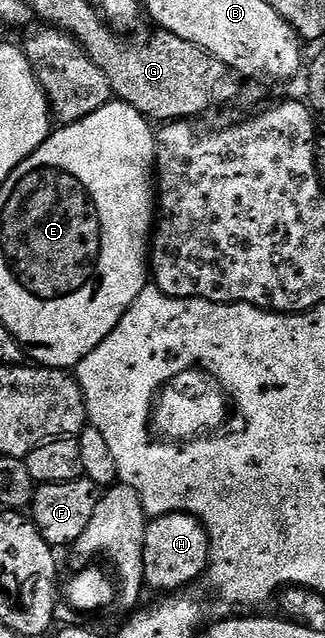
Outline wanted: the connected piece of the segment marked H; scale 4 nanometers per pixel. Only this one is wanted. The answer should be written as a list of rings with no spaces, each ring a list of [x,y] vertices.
[[[175,511],[169,515],[155,516],[145,526],[144,548],[142,549],[144,582],[156,591],[176,593],[187,583],[203,576],[208,570],[208,534],[193,515]]]

